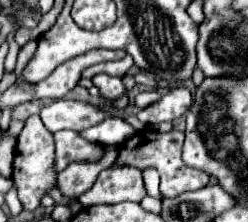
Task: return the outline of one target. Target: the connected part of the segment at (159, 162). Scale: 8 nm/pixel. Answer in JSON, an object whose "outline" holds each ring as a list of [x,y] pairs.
{"outline":[[[146,129],[146,131],[138,131],[132,137],[128,137],[120,149],[118,149],[118,159],[114,161],[116,167],[136,167],[140,171],[154,167],[160,173],[160,193],[164,197],[176,197],[184,191],[196,191],[208,185],[210,175],[198,169],[188,167],[182,161],[182,143],[184,143],[184,133],[182,131],[168,131],[168,133],[160,133],[156,129]]]}

